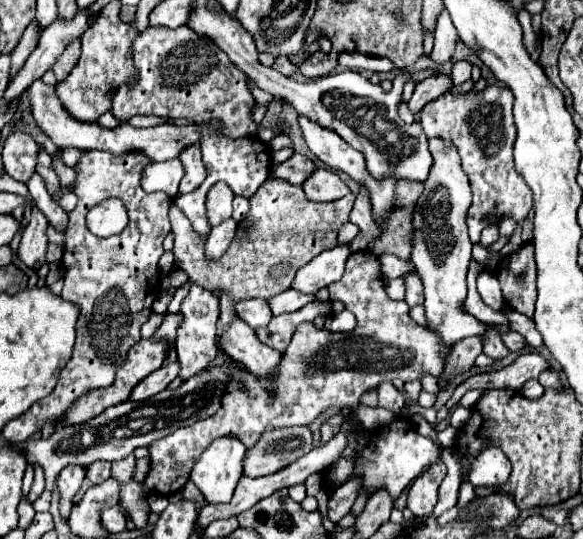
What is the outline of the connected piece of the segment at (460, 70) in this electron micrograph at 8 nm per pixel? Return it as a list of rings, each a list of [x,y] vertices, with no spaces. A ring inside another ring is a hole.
[[[454,61],[452,63],[452,79],[456,79],[454,85],[460,85],[462,81],[466,81],[470,77],[470,69],[472,67],[468,61]]]

